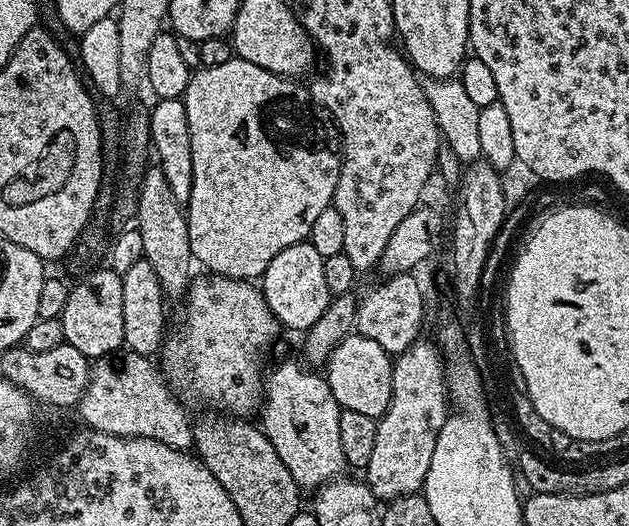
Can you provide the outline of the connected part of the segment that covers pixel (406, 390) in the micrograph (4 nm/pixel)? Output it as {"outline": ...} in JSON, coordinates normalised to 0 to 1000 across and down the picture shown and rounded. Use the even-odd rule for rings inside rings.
{"outline":[[[677,644],[657,650],[645,667],[639,667],[623,688],[623,726],[620,728],[620,768],[598,804],[595,857],[582,894],[582,920],[591,928],[591,939],[606,954],[625,952],[628,945],[644,945],[653,937],[668,937],[674,928],[677,895],[684,895],[684,873],[690,873],[690,842],[696,819],[703,819],[706,798],[715,783],[715,749],[706,721],[706,694],[695,658]]]}

